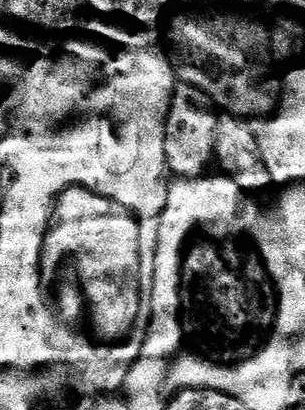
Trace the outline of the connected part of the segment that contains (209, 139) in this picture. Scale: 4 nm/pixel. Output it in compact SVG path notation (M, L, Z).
M178 82L173 88L173 100L165 118L165 165L170 176L177 179L200 179L215 163L215 143L219 115L209 99L199 89Z

